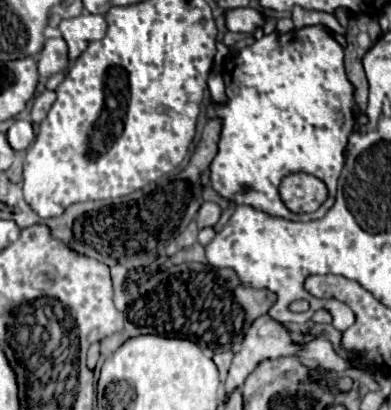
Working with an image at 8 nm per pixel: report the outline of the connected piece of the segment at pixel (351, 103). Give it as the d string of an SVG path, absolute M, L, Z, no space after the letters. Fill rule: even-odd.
M308 25L288 33L272 31L228 59L224 85L226 101L210 101L206 107L208 119L220 117L222 121L218 153L210 163L212 187L230 203L250 205L272 217L288 221L324 217L334 205L336 181L346 163L344 151L354 131L356 101L344 71L342 45L324 25ZM294 171L316 175L330 191L324 205L312 215L290 213L278 197L282 177Z

